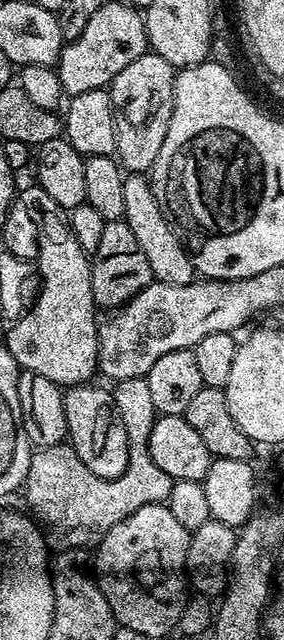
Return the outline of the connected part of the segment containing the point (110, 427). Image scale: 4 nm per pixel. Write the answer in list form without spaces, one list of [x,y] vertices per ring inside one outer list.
[[[95,382],[80,383],[76,387],[69,387],[64,391],[66,405],[66,425],[68,426],[67,442],[78,453],[80,463],[90,469],[99,479],[117,479],[126,473],[130,461],[130,441],[126,437],[126,425],[116,408],[116,397],[111,390],[95,387]]]

